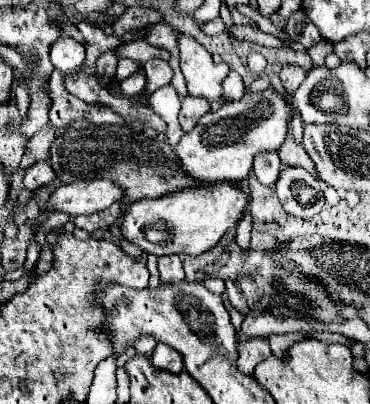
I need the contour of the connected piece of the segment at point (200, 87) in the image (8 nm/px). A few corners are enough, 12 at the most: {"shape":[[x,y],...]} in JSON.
{"shape":[[180,34],[188,94],[220,100],[230,68],[216,66],[192,36]]}

